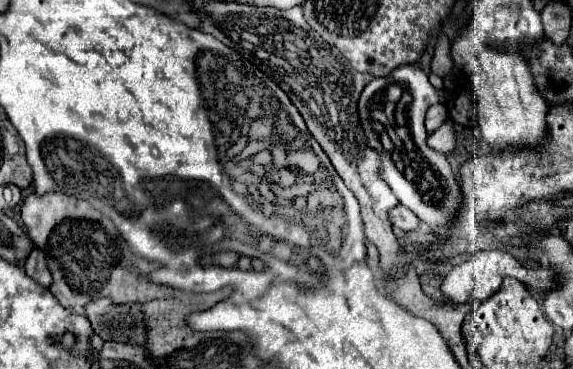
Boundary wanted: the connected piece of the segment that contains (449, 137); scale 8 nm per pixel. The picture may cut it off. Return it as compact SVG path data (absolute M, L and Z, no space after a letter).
M443 122L443 124L441 124L441 126L431 134L429 144L431 144L431 148L449 154L449 152L455 148L455 144L457 144L453 124L451 124L451 122Z

